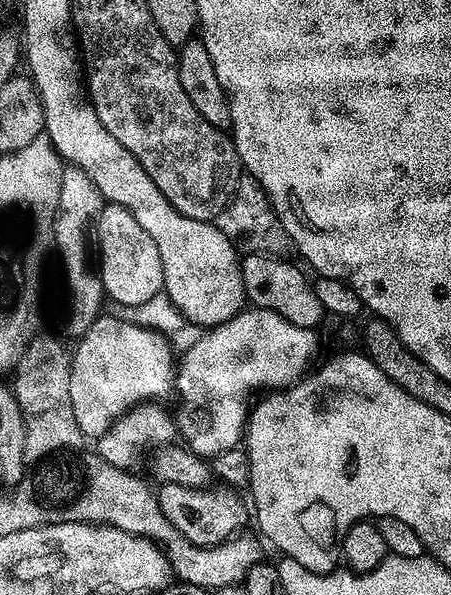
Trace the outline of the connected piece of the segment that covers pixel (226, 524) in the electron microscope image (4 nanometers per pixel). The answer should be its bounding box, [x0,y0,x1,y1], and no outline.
[156,483,248,547]

